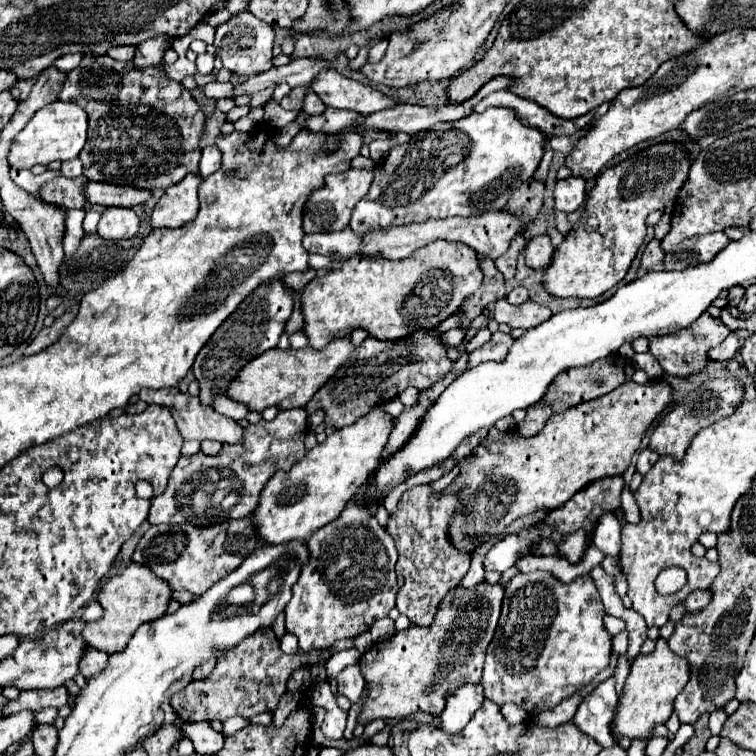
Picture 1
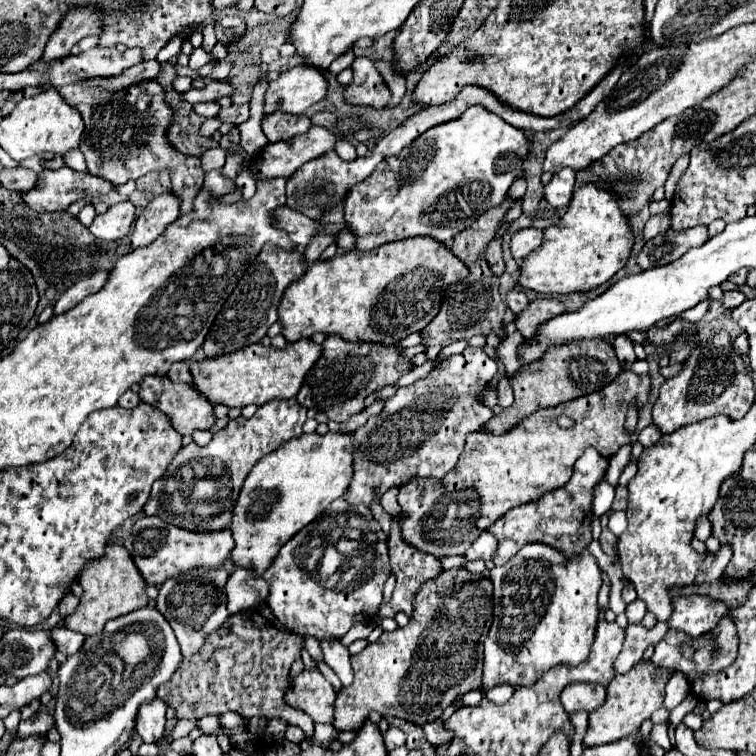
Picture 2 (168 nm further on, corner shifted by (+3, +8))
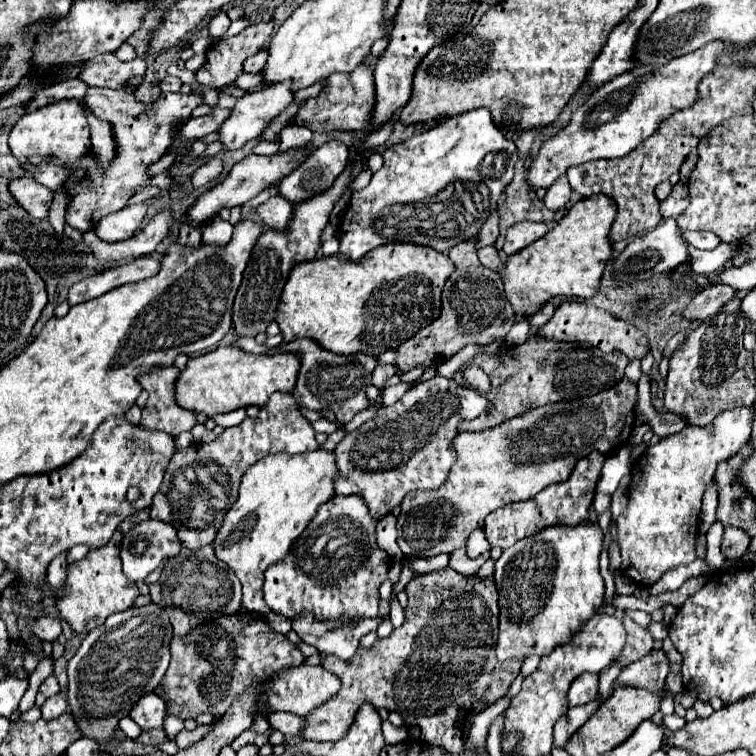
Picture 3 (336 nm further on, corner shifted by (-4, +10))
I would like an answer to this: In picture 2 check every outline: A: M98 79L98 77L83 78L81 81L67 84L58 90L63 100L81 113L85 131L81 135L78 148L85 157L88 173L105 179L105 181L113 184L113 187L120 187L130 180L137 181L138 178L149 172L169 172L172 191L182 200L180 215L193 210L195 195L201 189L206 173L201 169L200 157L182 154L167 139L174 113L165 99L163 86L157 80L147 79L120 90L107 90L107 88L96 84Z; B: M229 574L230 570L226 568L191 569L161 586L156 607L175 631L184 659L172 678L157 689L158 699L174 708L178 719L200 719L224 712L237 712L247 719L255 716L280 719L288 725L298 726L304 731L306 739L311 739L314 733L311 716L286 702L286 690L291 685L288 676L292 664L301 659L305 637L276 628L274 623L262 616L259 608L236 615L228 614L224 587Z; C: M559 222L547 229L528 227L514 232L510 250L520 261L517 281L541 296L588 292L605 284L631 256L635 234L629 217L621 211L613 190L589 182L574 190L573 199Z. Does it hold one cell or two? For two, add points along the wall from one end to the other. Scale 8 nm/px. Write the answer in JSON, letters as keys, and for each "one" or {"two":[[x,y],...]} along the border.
{"A":"one","B":{"two":[[229,614],[220,627],[204,642],[198,652],[184,659]]},"C":{"two":[[544,230],[540,245],[521,262]]}}

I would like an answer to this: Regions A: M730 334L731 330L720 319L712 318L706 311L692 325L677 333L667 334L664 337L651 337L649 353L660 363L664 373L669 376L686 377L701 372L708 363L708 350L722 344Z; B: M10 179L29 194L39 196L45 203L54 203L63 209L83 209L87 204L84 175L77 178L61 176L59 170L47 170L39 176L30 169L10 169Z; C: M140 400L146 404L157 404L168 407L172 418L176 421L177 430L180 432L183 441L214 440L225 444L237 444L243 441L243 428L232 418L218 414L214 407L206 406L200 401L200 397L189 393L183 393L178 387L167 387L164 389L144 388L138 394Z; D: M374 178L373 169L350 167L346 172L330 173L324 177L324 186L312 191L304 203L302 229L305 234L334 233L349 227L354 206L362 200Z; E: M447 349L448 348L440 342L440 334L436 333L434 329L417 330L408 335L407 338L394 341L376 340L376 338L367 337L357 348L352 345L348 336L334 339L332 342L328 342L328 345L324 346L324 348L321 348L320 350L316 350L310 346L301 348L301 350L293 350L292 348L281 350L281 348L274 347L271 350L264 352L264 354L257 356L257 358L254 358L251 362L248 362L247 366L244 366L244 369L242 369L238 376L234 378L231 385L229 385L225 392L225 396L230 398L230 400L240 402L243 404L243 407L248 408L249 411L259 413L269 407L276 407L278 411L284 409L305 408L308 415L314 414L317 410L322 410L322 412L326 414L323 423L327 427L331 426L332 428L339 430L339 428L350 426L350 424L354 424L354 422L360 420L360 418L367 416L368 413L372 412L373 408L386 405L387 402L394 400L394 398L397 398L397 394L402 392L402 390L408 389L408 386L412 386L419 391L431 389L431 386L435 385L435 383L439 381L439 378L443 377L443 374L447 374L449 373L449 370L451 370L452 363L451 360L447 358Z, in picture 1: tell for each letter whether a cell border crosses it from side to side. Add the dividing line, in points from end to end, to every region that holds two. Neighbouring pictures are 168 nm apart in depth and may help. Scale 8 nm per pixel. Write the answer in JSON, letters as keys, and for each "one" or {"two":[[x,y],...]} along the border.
{"A":"one","B":{"two":[[60,175],[49,179],[39,189],[38,195]]},"C":"one","D":"one","E":{"two":[[355,348],[339,368],[311,396],[305,407]]}}

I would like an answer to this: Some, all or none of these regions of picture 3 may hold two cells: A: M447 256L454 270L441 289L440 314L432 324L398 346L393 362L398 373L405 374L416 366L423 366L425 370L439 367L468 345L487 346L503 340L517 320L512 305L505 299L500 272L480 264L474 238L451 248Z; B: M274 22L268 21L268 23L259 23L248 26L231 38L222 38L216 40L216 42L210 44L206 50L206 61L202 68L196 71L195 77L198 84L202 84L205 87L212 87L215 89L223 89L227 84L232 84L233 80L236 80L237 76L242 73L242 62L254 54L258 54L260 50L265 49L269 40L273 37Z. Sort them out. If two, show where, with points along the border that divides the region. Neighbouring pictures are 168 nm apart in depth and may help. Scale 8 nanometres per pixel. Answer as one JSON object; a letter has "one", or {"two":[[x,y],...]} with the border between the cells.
{"A":"one","B":"one"}

